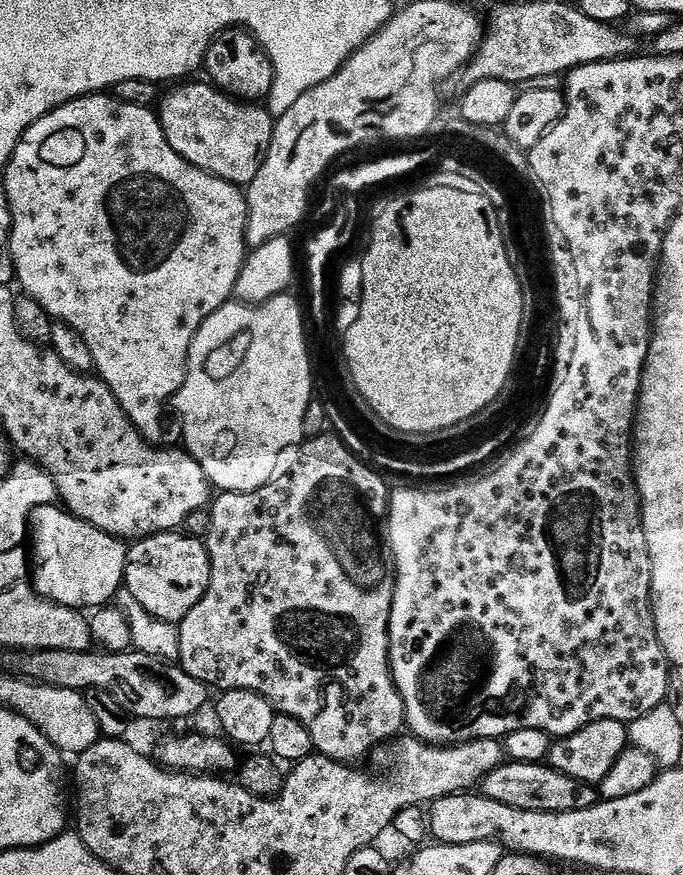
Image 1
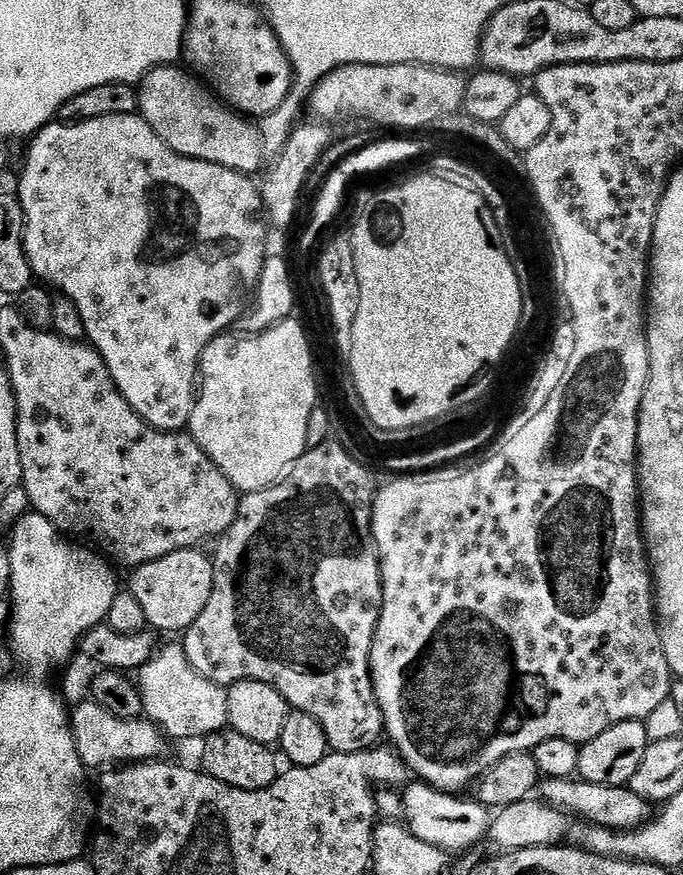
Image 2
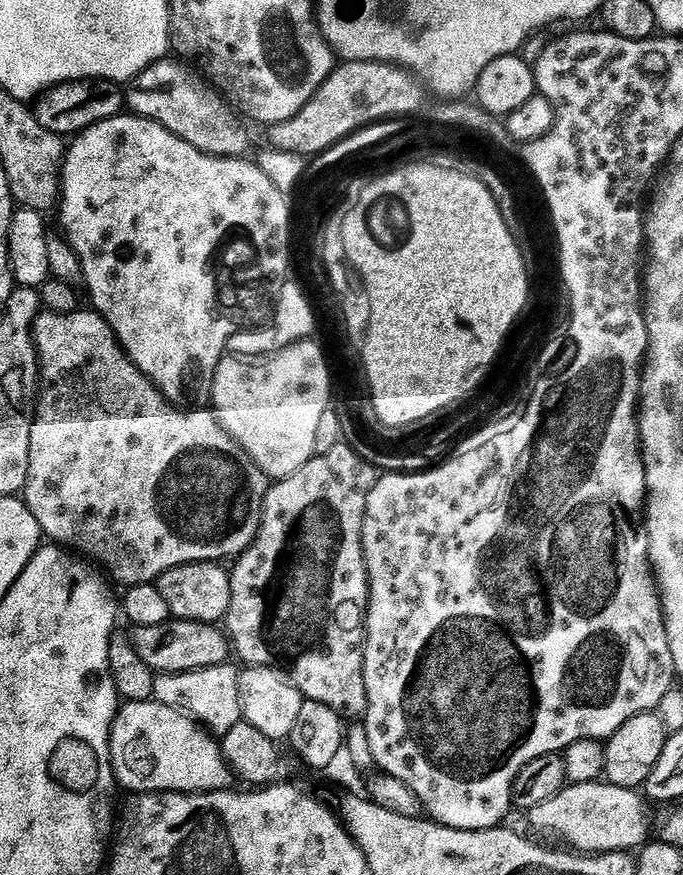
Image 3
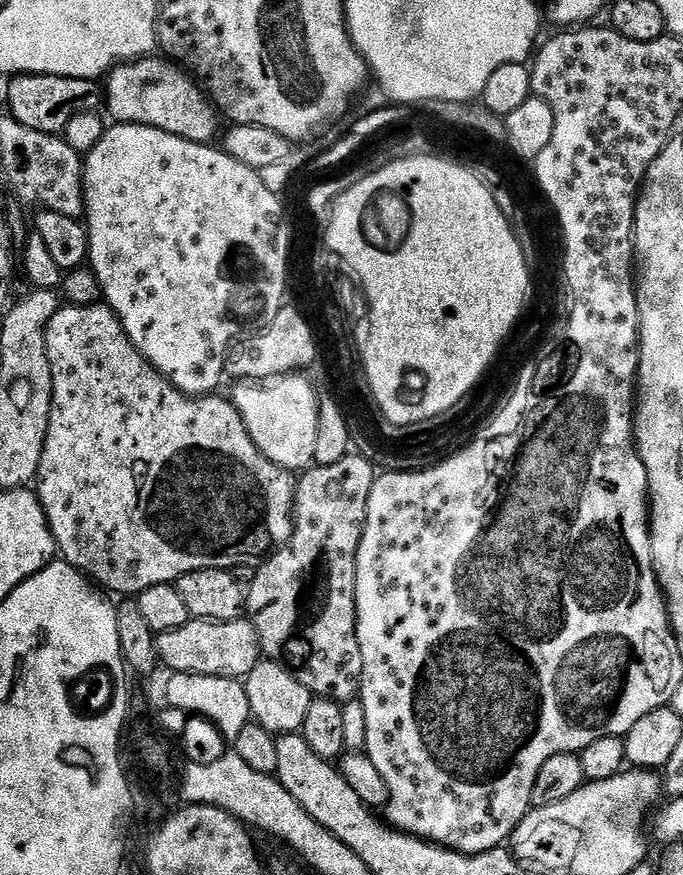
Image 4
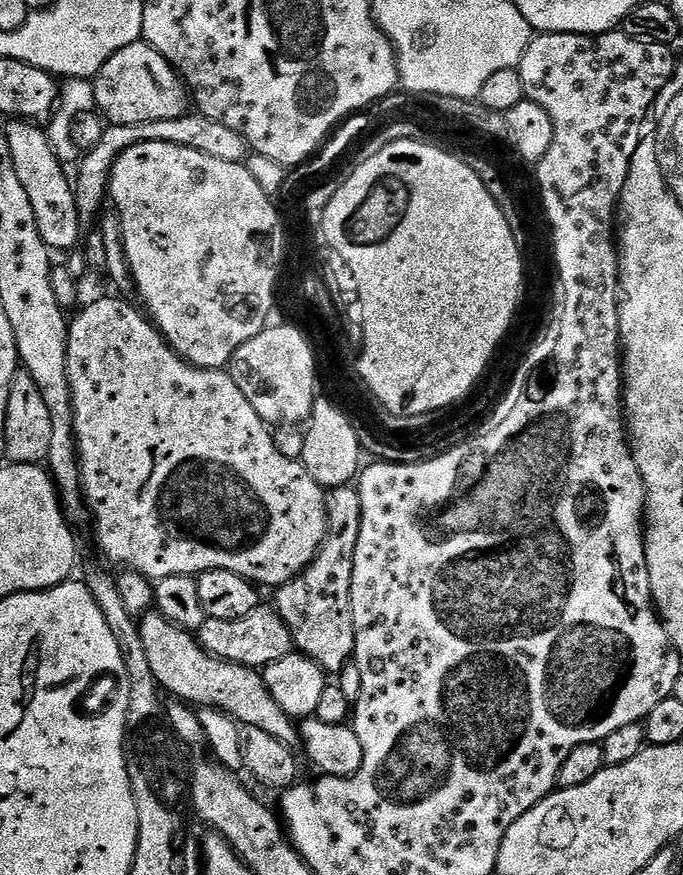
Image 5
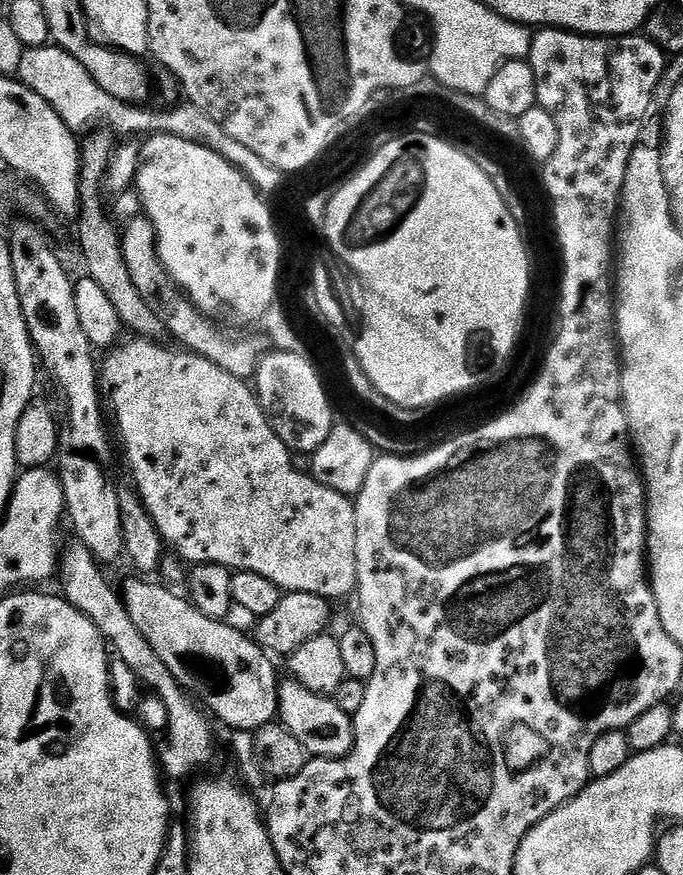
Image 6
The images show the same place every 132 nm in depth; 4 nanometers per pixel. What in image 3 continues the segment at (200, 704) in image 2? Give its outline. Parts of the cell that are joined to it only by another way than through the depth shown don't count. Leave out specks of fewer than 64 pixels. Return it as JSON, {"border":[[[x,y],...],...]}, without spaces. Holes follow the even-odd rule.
{"border":[[[231,663],[215,664],[213,668],[195,668],[192,672],[169,672],[156,676],[156,685],[152,691],[153,699],[158,703],[176,708],[191,716],[199,723],[203,722],[216,736],[228,733],[234,725],[241,723],[238,682],[240,672],[231,668]]]}

